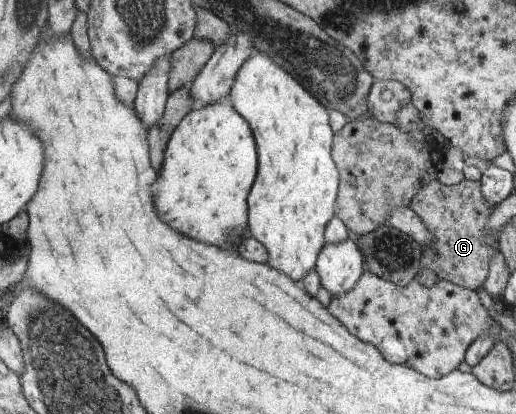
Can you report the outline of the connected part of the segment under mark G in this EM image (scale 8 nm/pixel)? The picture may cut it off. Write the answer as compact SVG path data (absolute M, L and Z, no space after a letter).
M461 180L446 186L438 181L430 181L411 200L409 207L422 219L425 227L432 233L434 240L429 246L421 246L421 269L431 270L439 280L447 280L458 286L475 290L481 286L489 271L490 257L498 249L499 232L491 234L486 231L486 221L494 207L488 205L479 192L479 180Z

